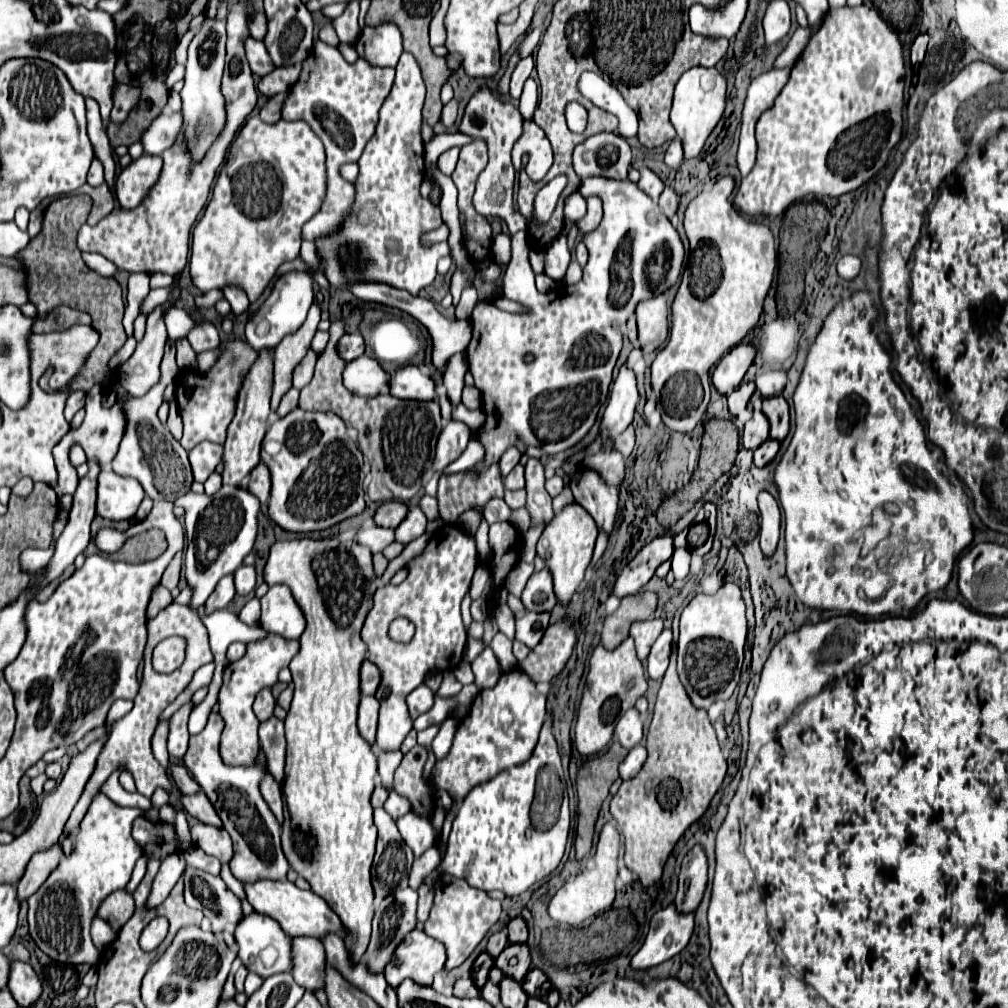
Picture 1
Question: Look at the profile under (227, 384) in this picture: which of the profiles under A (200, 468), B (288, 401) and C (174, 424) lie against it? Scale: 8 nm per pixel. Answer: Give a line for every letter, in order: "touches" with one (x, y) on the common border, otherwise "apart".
A: touches (209, 441)
B: apart
C: touches (181, 418)

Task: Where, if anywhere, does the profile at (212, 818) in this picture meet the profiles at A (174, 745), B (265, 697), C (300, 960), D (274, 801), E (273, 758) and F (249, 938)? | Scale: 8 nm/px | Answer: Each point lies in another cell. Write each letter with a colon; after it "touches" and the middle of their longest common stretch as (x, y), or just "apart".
A: apart
B: apart
C: apart
D: apart
E: apart
F: apart

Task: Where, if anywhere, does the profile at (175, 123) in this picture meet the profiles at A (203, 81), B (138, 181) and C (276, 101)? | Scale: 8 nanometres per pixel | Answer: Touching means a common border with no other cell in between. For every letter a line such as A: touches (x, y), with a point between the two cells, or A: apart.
A: touches (182, 121)
B: touches (151, 154)
C: apart

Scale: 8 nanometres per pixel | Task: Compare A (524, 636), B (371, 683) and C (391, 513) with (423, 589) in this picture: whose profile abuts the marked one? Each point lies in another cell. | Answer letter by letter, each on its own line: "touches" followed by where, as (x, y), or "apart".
A: apart
B: touches (378, 670)
C: apart

